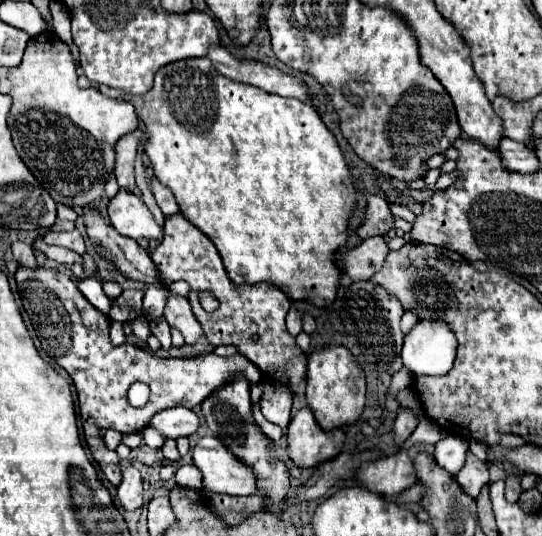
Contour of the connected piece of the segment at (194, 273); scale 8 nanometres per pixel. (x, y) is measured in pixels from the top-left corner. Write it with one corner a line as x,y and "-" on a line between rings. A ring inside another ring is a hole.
180,213
168,217
166,225
168,233
164,235
162,243
154,251
150,251
162,283
170,287
174,281
186,281
190,285
188,301
204,329
206,339
214,347
234,345
238,353
242,353
262,371
262,375
276,379
276,375
282,373
276,381
286,385
294,393
306,377
306,355
286,329
286,315
290,309
288,295
272,283
234,285
226,275
214,243
200,229
188,223
-
200,293
212,293
218,299
220,307
216,309
216,313
206,313
202,309
-
252,335
258,335
258,341
252,341

